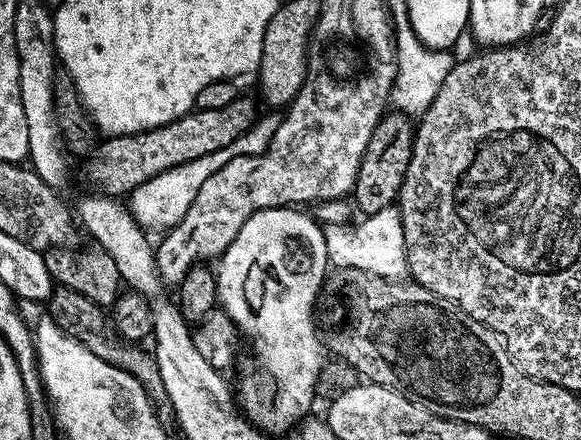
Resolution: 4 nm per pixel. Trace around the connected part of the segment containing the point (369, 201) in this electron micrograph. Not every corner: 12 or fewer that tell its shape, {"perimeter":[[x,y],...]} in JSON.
{"perimeter":[[410,115],[371,132],[351,191],[362,215],[398,201],[411,160]]}

